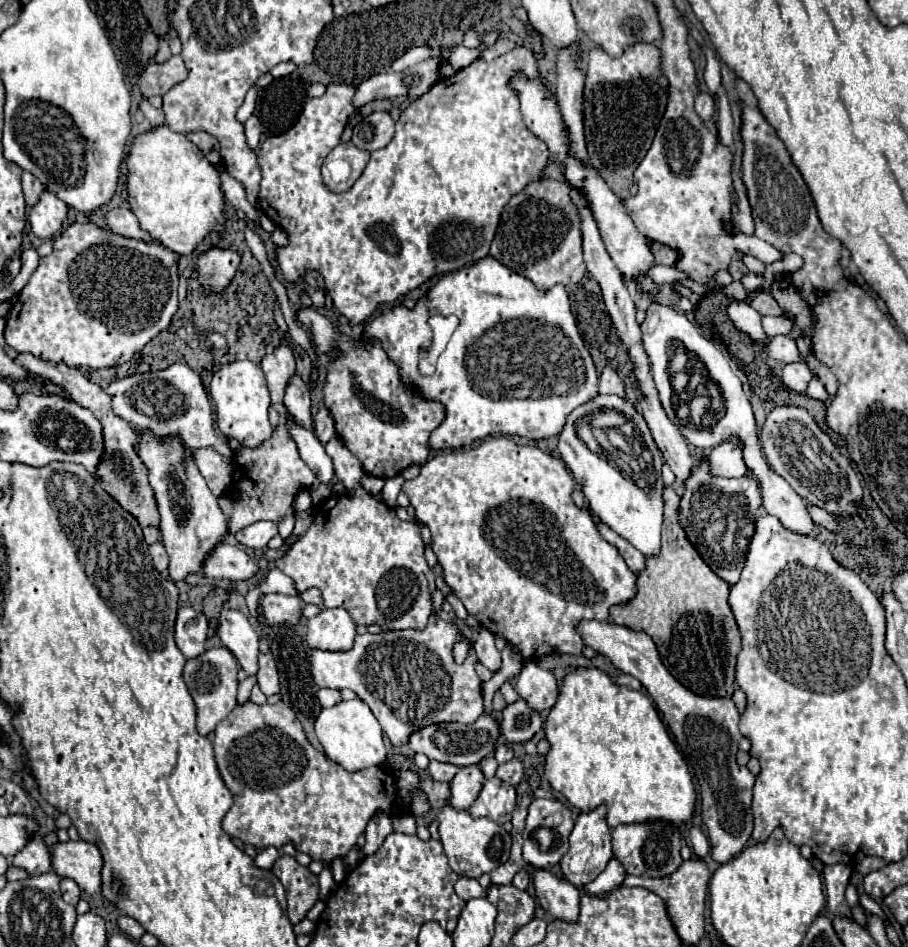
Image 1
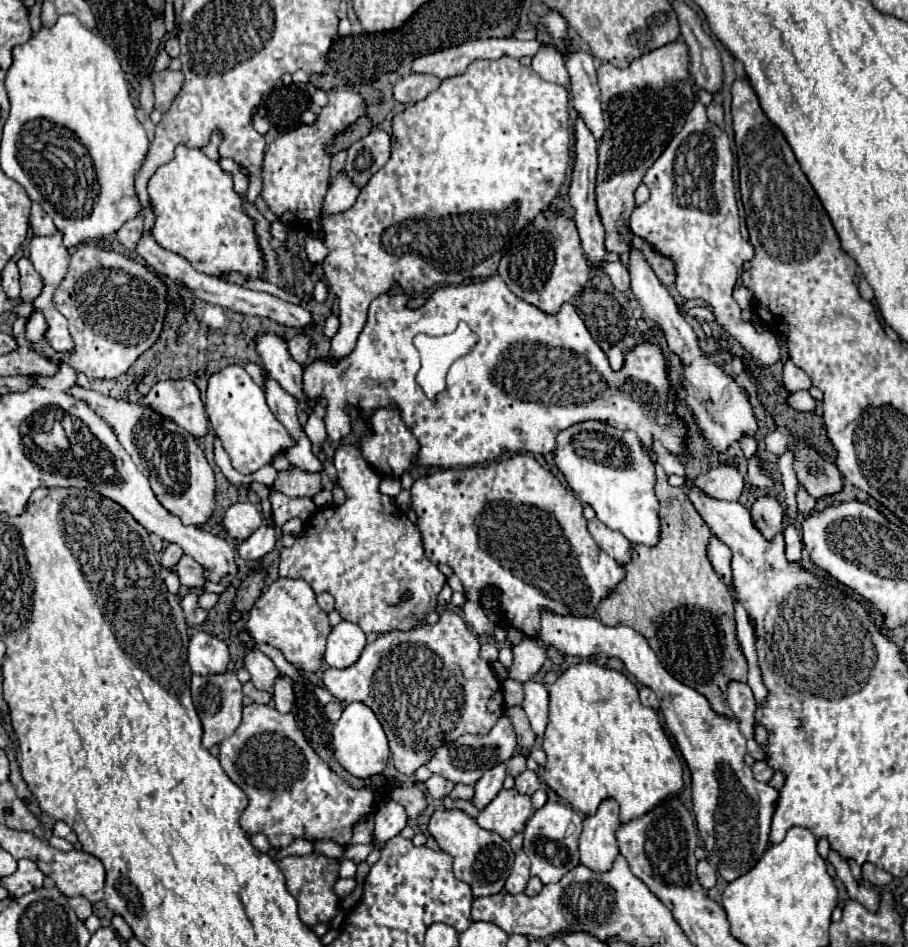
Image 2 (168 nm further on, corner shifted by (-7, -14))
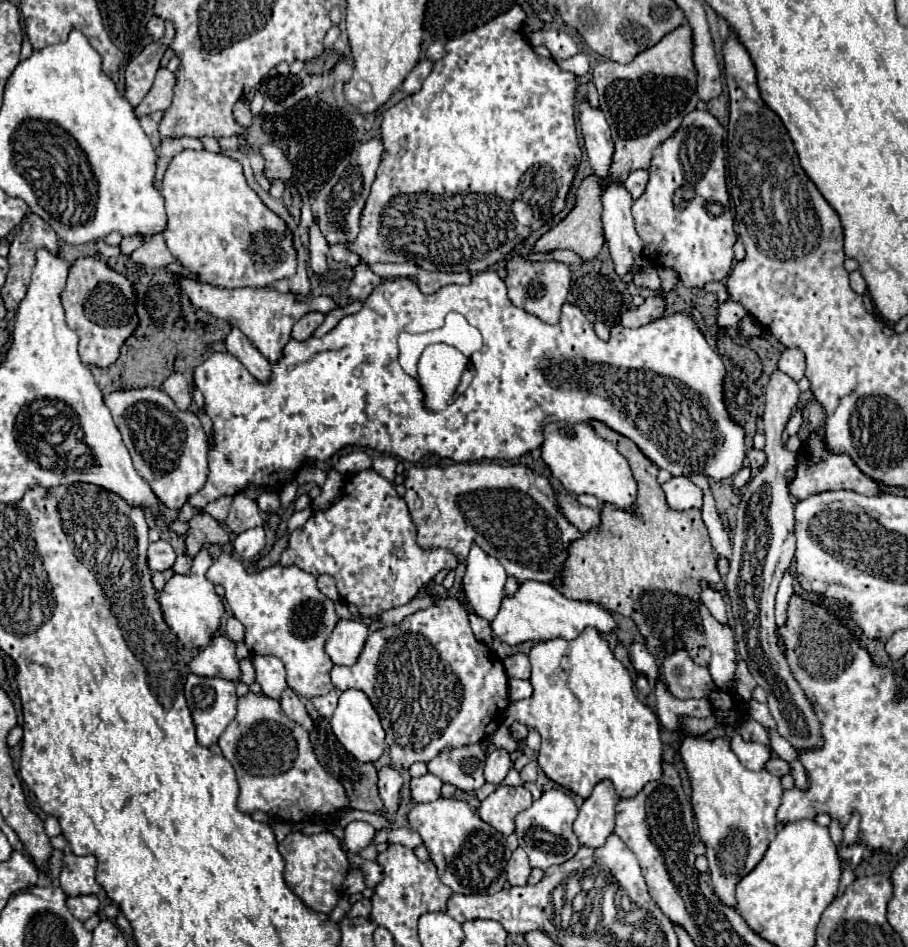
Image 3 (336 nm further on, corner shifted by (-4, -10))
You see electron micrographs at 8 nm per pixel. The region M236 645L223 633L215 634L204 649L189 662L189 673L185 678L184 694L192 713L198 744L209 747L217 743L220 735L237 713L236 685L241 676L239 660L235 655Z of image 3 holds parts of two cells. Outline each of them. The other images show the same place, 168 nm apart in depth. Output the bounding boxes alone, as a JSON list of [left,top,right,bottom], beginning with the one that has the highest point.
[[189,633,241,683],[184,672,237,747]]

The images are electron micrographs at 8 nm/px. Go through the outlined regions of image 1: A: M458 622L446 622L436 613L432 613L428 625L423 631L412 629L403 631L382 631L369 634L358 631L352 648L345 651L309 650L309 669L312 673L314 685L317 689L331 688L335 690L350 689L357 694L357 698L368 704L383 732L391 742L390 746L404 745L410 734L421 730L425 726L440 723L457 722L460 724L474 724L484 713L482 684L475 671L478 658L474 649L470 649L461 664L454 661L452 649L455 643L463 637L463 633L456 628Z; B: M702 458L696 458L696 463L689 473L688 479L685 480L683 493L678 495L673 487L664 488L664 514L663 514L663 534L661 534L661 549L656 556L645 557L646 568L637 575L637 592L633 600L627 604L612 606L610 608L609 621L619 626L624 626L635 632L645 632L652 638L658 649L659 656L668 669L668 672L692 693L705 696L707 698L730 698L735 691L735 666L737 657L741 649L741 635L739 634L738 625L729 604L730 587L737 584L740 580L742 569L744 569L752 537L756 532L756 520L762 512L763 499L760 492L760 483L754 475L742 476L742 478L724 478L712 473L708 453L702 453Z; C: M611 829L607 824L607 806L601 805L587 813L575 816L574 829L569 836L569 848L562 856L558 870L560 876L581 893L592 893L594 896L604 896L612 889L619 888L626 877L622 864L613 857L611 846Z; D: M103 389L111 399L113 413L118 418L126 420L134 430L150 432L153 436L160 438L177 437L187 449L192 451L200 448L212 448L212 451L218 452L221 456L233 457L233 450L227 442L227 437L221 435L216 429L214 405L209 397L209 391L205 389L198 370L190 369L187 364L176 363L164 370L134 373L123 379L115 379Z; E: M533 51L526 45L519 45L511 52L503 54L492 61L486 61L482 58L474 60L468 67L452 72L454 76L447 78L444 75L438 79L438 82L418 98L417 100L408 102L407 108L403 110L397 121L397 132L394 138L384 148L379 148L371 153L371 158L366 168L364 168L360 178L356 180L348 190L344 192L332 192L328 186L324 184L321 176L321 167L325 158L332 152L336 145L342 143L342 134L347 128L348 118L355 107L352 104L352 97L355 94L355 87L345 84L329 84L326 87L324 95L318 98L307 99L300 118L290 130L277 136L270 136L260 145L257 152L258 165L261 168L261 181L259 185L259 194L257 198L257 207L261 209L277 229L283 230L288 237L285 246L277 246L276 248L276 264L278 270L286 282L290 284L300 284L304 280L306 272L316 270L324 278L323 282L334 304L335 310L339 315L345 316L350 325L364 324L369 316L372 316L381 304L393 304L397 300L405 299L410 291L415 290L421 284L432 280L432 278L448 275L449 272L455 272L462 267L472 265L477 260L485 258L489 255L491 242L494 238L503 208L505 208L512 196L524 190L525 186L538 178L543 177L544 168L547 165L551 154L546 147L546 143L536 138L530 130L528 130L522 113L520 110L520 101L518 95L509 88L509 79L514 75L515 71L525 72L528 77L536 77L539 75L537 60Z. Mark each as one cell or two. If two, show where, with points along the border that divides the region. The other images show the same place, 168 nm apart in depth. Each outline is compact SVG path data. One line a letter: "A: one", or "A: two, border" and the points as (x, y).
A: one
B: two, border (680, 495), (676, 517), (683, 529), (685, 538), (696, 550), (700, 558), (730, 586)
C: two, border (613, 857), (601, 872), (580, 890)
D: one
E: one

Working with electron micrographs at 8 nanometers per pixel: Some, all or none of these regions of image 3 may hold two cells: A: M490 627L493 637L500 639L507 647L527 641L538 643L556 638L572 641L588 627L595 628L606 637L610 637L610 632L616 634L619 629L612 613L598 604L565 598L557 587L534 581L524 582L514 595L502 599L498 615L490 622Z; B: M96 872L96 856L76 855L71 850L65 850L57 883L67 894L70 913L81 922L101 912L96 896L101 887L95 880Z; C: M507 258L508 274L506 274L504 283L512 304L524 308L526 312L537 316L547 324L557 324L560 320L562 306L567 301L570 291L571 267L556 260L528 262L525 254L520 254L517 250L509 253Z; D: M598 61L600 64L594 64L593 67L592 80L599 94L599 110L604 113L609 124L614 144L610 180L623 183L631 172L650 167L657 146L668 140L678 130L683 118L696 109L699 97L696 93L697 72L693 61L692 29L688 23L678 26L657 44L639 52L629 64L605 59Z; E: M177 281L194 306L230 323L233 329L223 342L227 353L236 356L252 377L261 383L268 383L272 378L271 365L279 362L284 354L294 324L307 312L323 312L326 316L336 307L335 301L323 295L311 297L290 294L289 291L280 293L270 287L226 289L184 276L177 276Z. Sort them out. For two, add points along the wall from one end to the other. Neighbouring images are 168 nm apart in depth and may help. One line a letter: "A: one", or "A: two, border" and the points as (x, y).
A: one
B: two, border (95, 895), (80, 894), (67, 897)
C: one
D: one
E: two, border (233, 328), (235, 327), (271, 364)

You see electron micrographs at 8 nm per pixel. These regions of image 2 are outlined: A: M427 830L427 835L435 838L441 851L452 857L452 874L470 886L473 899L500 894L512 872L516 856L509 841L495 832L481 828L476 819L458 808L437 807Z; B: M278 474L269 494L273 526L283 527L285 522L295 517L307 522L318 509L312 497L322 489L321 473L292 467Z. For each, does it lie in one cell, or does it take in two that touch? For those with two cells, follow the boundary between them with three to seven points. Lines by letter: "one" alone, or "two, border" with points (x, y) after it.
A: one
B: two, border (272, 489), (278, 489), (290, 496), (311, 497)

